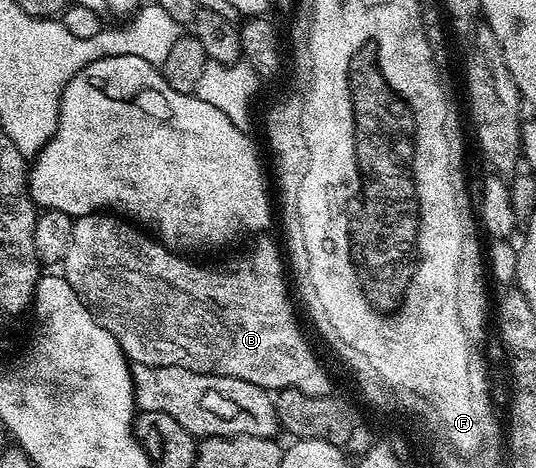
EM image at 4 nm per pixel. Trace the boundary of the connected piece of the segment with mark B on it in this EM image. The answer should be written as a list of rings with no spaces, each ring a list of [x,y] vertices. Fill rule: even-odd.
[[[98,212],[95,214],[83,214],[80,215],[73,223],[73,231],[71,232],[70,238],[70,246],[67,248],[67,252],[65,254],[65,258],[63,261],[63,277],[68,280],[71,284],[71,288],[76,292],[76,294],[85,301],[85,305],[89,307],[93,312],[94,318],[97,319],[98,322],[101,323],[103,328],[107,328],[107,332],[111,332],[111,336],[115,336],[115,340],[119,344],[119,348],[123,351],[126,358],[129,359],[130,363],[139,365],[139,366],[178,366],[179,368],[187,368],[188,370],[194,370],[196,374],[214,374],[215,376],[231,376],[232,378],[238,378],[239,380],[247,380],[251,384],[255,384],[256,386],[262,386],[263,389],[268,390],[270,392],[276,392],[279,390],[286,390],[287,388],[295,388],[299,392],[303,392],[307,396],[329,396],[334,393],[333,390],[333,382],[329,379],[329,374],[325,371],[325,366],[323,363],[317,359],[317,354],[315,351],[309,347],[309,342],[305,339],[305,334],[301,331],[301,326],[297,323],[297,314],[293,311],[293,302],[289,299],[289,282],[285,279],[285,270],[287,274],[287,262],[283,257],[283,250],[280,245],[276,246],[275,243],[272,242],[271,239],[262,237],[260,240],[262,242],[257,242],[253,247],[250,248],[249,251],[246,252],[242,258],[237,258],[234,262],[229,262],[226,266],[200,266],[200,261],[190,260],[188,257],[182,256],[172,250],[168,250],[167,247],[161,242],[157,241],[156,238],[150,236],[144,229],[138,228],[134,223],[126,220],[121,216],[114,216],[109,212]]]

